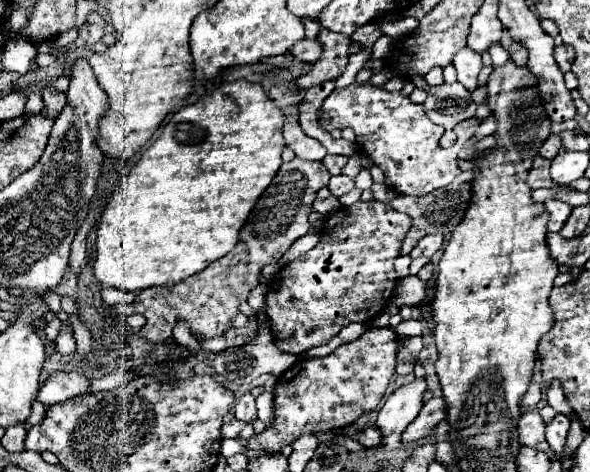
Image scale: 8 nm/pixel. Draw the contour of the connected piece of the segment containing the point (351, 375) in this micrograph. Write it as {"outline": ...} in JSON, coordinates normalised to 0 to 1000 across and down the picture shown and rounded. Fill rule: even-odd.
{"outline":[[[627,695],[600,725],[580,729],[549,758],[515,758],[471,801],[464,826],[464,903],[420,932],[424,953],[471,958],[515,919],[569,911],[637,869],[671,788],[675,712],[661,695]]]}

